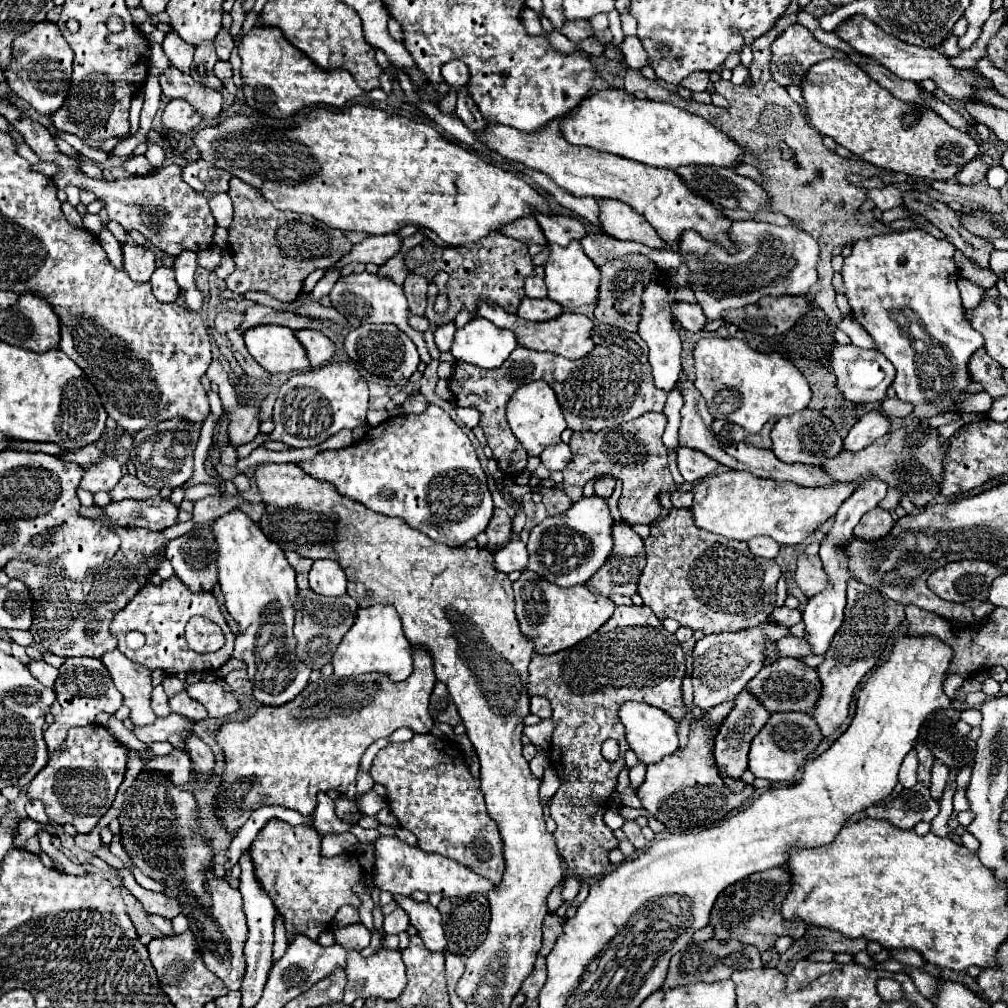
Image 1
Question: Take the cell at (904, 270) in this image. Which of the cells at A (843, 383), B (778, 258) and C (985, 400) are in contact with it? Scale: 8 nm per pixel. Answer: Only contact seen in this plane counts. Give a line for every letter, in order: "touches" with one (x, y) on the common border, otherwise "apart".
A: touches (890, 363)
B: apart
C: touches (960, 402)

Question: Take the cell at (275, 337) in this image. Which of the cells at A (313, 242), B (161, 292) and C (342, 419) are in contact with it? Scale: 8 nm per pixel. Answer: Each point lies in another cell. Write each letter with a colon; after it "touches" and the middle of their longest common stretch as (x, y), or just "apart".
A: apart
B: apart
C: touches (297, 372)

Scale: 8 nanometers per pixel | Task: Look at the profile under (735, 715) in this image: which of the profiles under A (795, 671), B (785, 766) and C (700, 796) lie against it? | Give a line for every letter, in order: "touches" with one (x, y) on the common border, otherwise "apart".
A: touches (758, 700)
B: touches (753, 737)
C: touches (713, 751)

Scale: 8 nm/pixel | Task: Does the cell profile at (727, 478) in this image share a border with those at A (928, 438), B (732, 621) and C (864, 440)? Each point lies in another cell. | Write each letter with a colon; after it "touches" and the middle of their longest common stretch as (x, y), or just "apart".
A: touches (844, 481)
B: touches (711, 531)
C: apart

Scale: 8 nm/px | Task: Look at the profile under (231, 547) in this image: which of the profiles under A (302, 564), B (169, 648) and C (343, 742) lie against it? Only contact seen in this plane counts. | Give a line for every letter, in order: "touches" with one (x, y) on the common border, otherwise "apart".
A: touches (288, 562)
B: touches (233, 646)
C: touches (286, 702)

